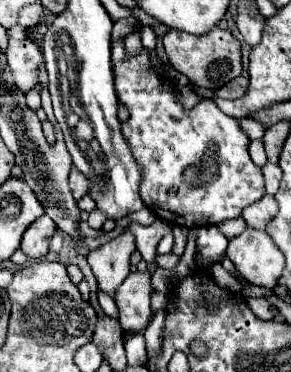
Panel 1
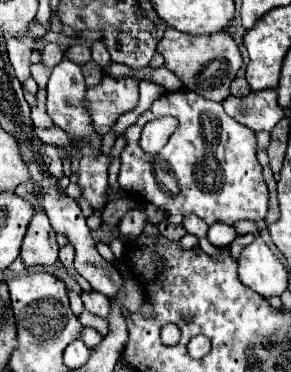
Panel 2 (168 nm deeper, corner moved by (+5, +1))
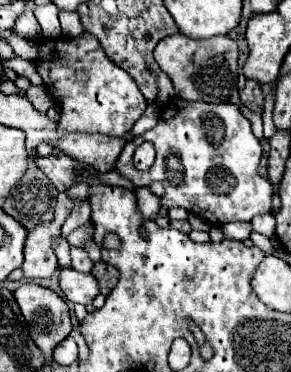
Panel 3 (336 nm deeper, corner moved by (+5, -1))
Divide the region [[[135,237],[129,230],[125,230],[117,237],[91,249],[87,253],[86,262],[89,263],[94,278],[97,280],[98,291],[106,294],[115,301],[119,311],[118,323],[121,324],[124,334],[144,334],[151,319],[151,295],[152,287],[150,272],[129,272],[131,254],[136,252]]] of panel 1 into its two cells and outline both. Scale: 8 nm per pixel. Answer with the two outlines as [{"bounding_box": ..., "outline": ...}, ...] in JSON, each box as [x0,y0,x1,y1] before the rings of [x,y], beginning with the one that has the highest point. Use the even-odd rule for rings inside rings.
[{"bounding_box":[86,229,136,300],"outline":[[[126,229],[87,253],[86,262],[97,280],[98,291],[102,291],[102,294],[112,300],[115,300],[117,289],[129,275],[129,258],[133,251],[136,252],[135,241],[133,234]]]},{"bounding_box":[115,272,152,334],"outline":[[[129,272],[117,289],[115,304],[119,311],[118,323],[124,334],[144,334],[151,319],[152,287],[150,272]]]}]

